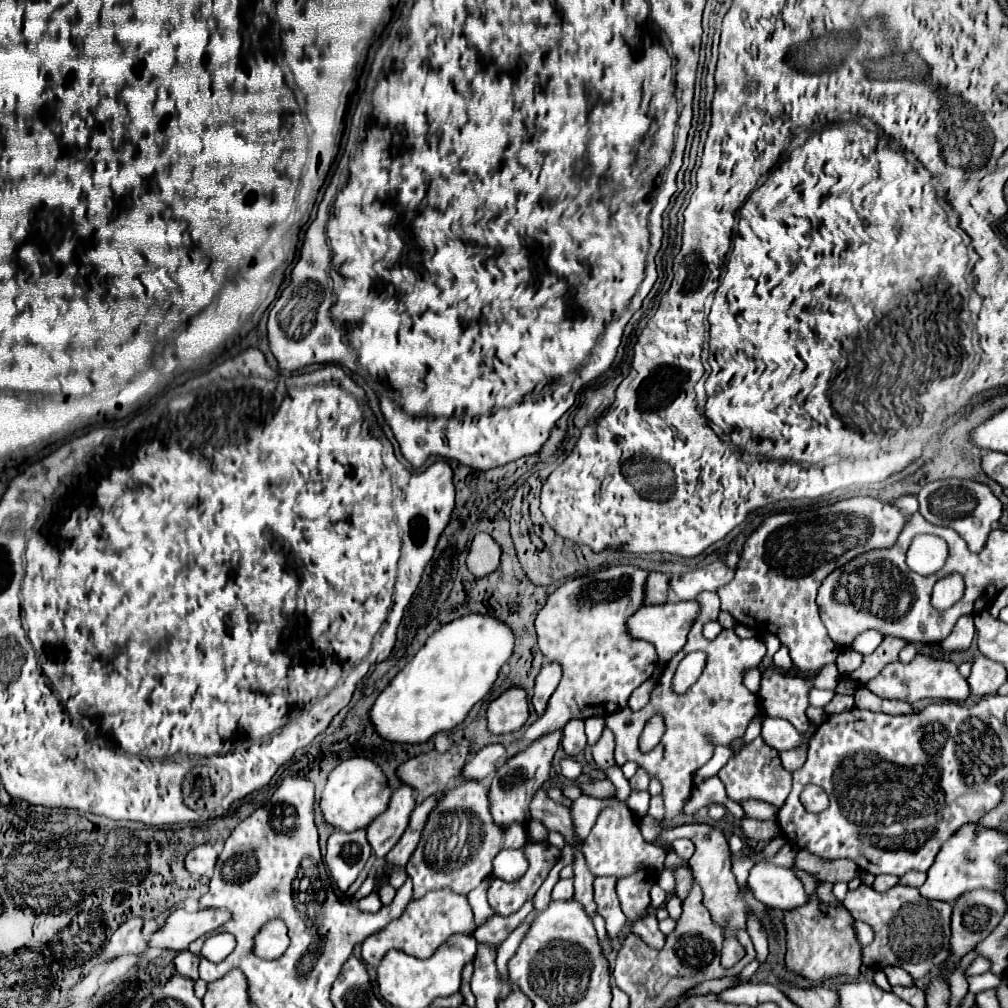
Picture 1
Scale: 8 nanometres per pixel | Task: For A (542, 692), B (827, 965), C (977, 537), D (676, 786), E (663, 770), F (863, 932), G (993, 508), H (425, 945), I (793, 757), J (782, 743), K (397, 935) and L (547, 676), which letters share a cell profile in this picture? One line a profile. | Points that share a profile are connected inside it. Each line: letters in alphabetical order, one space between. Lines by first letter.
A L
B
C G
D E
F
H K
I
J

